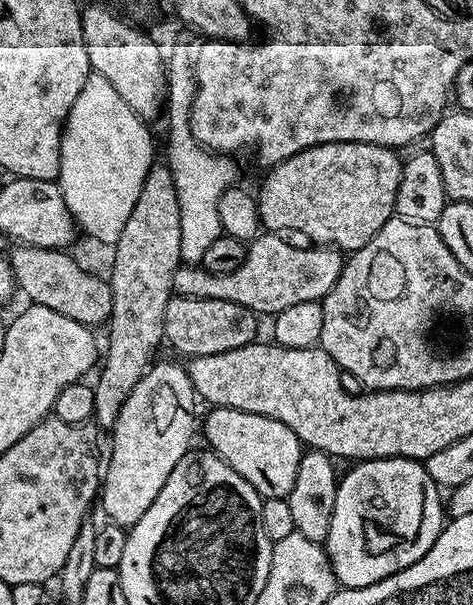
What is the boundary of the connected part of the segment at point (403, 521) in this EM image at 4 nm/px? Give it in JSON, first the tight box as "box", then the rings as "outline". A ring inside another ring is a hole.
{"box":[325,457,445,589],"outline":[[[386,457],[376,461],[361,461],[350,466],[352,469],[347,474],[339,477],[339,486],[337,487],[337,503],[333,503],[333,519],[329,523],[329,535],[325,542],[327,557],[331,560],[331,569],[335,572],[336,582],[340,586],[349,589],[360,589],[366,585],[372,585],[378,581],[383,581],[389,575],[400,573],[405,567],[417,563],[433,547],[433,543],[438,539],[439,532],[443,530],[445,524],[445,501],[439,493],[440,486],[436,485],[434,479],[427,474],[426,464],[411,461],[408,457]]]}

